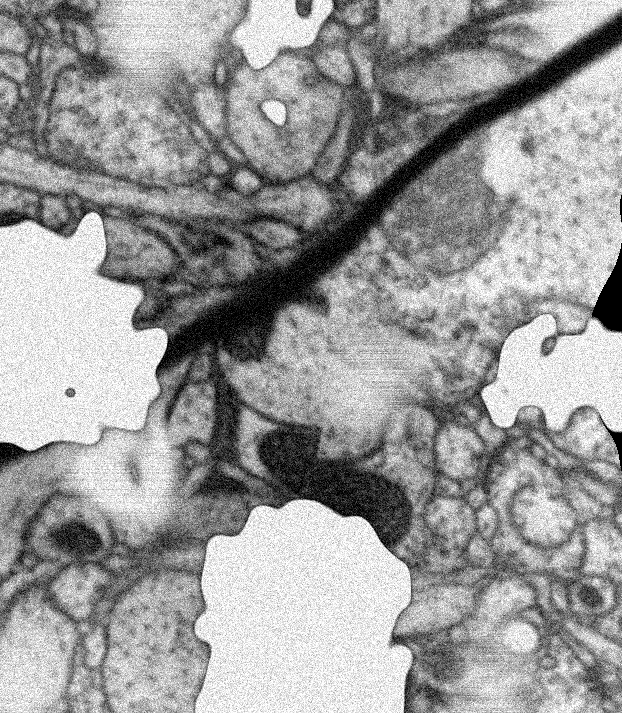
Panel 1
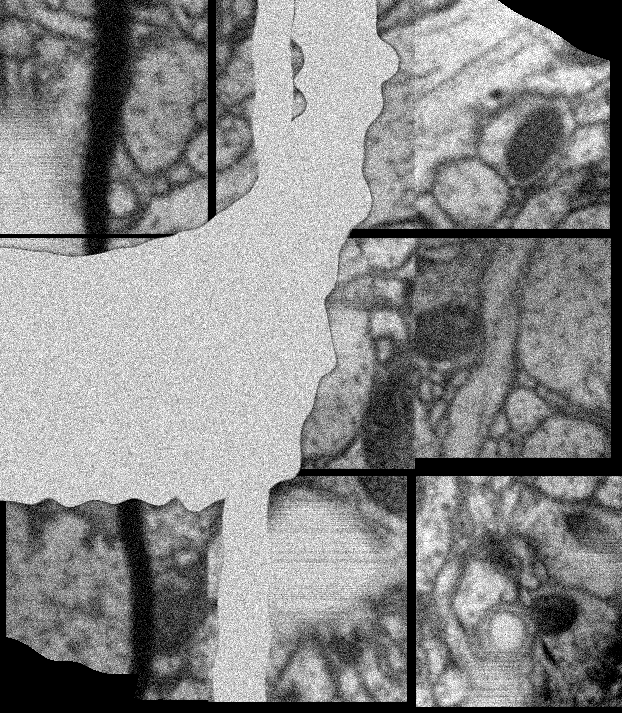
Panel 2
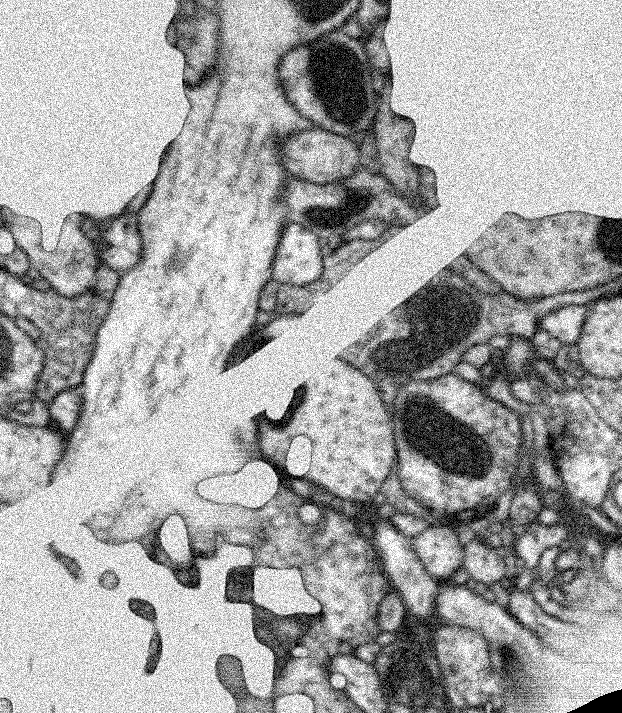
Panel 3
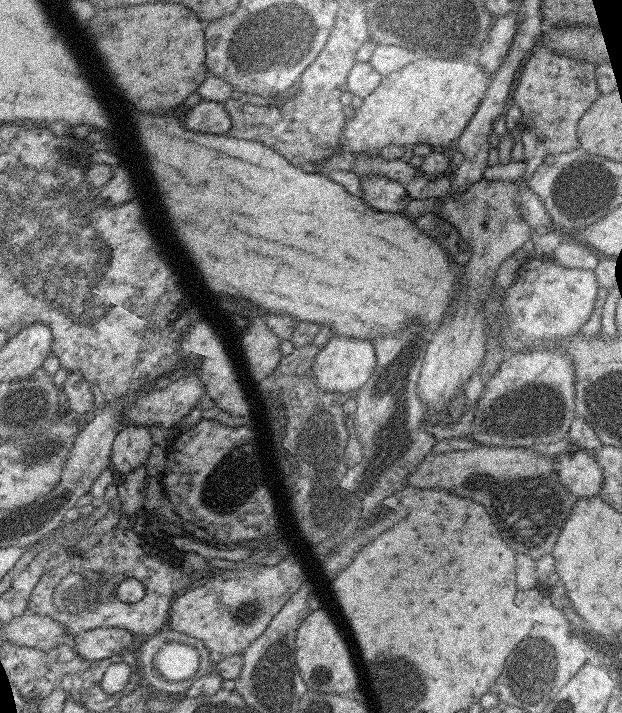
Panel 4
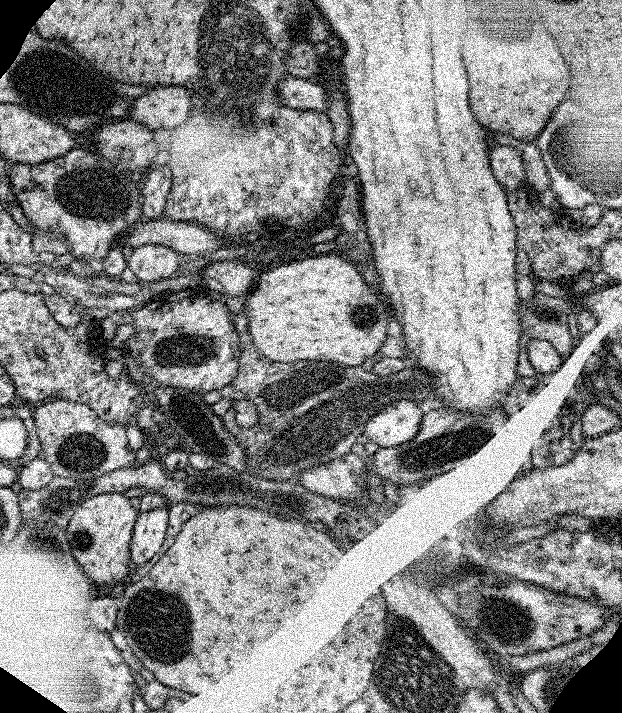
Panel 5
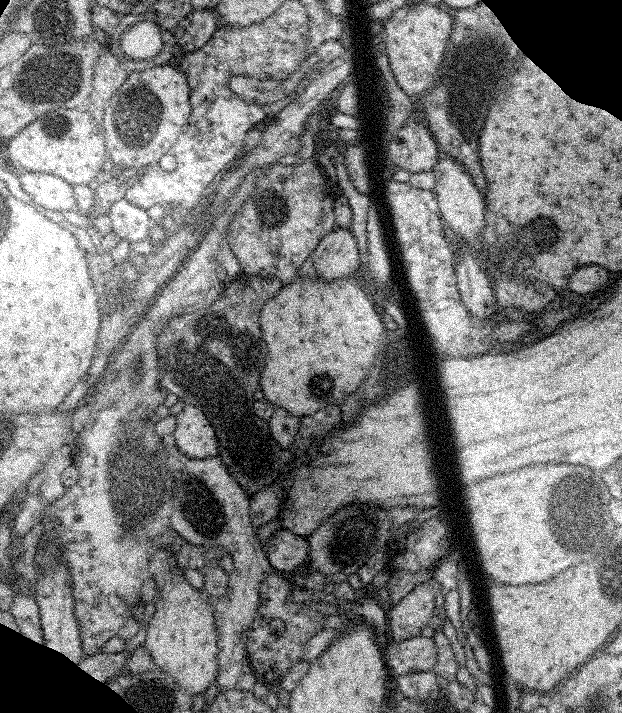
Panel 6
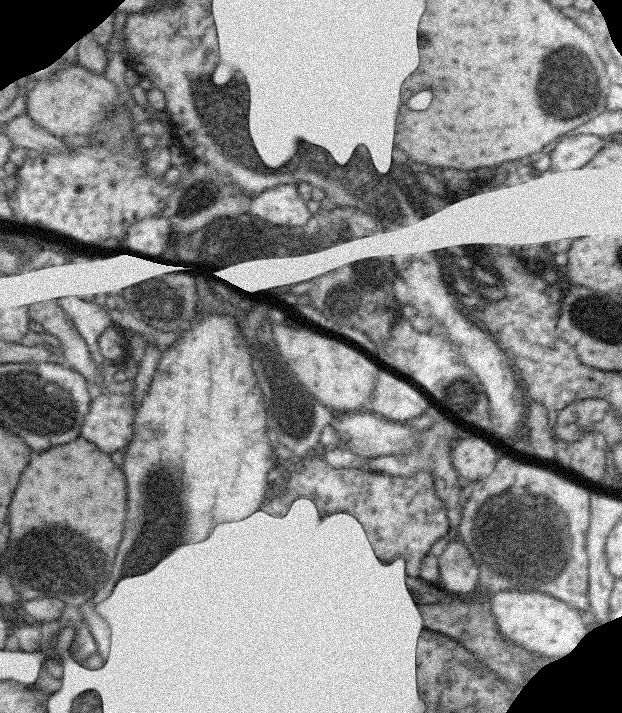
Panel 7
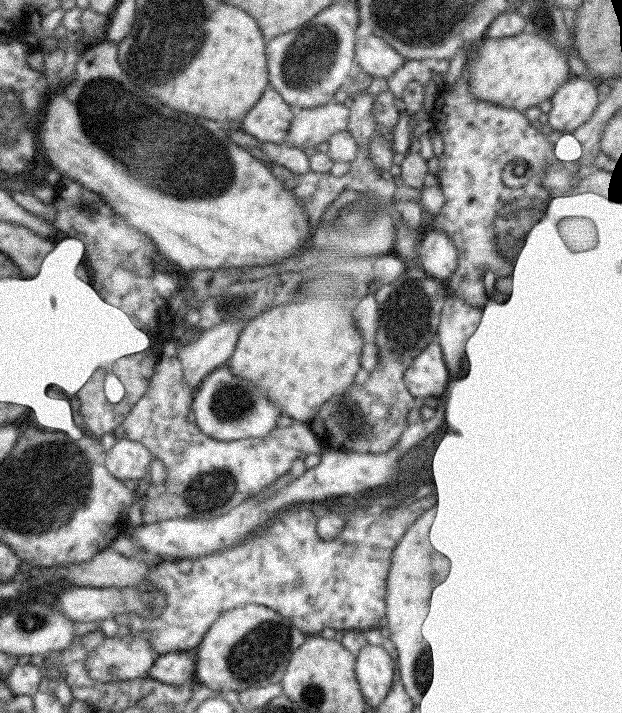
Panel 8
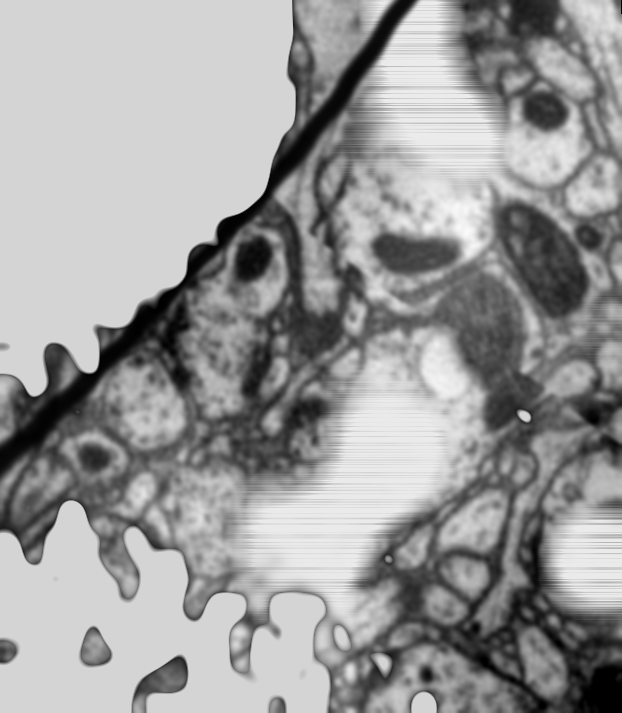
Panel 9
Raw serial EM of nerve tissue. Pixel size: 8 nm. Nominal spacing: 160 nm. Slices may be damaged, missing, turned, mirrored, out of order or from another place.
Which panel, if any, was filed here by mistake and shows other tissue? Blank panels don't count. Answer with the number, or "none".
9

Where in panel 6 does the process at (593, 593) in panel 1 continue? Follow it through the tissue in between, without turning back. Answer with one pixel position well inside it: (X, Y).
(193, 31)

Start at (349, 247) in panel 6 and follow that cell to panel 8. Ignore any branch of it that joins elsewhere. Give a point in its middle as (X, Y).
(228, 408)

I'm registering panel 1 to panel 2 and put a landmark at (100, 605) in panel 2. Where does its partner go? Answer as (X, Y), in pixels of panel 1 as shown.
(574, 226)

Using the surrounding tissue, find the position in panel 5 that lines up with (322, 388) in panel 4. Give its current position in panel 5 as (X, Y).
(351, 411)

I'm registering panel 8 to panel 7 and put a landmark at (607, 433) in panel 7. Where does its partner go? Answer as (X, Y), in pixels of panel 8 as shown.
(130, 618)

